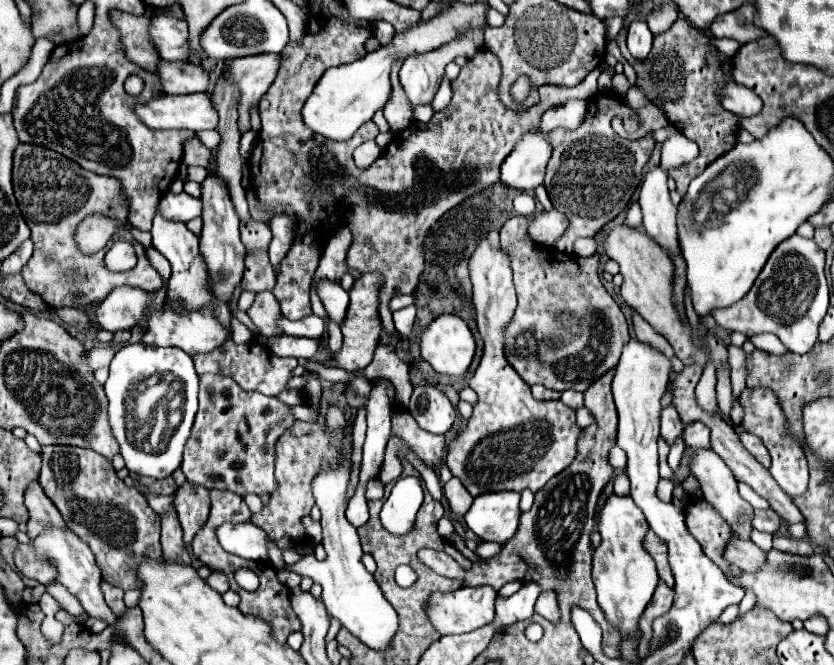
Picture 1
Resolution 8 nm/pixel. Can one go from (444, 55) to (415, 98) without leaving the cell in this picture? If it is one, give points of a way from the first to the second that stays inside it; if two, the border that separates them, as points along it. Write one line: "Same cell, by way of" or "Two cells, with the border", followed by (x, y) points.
Same cell, by way of (419, 65)

